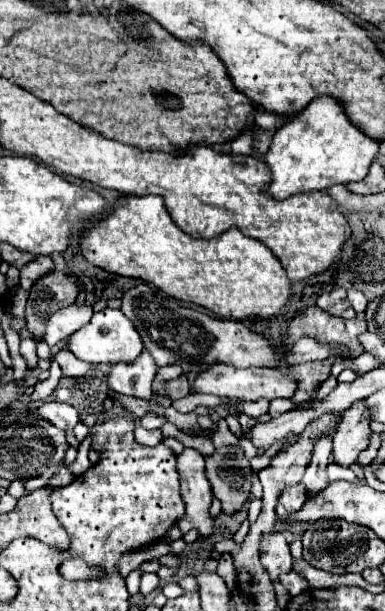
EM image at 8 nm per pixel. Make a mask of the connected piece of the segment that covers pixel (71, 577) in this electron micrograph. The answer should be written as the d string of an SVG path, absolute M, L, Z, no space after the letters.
M70 559L70 561L64 561L62 567L60 567L60 573L64 579L68 581L88 581L88 579L104 579L104 569L100 567L92 567L88 565L86 561L82 559Z

